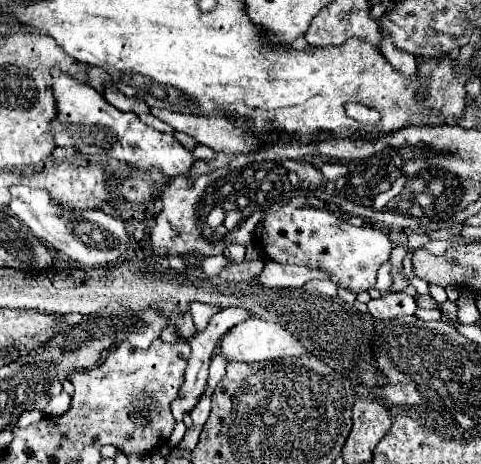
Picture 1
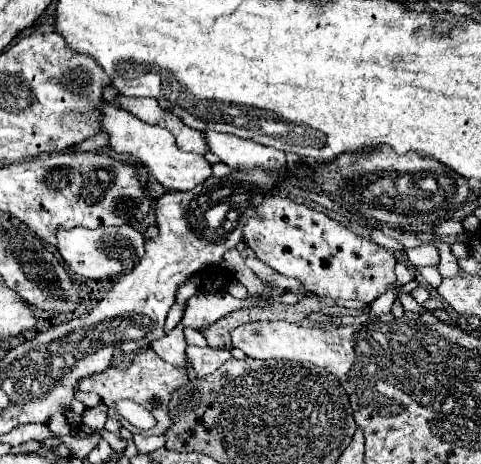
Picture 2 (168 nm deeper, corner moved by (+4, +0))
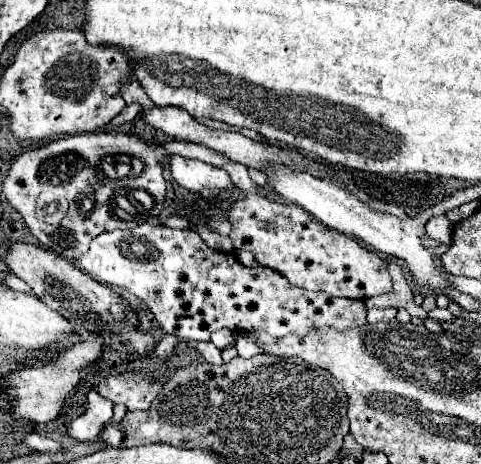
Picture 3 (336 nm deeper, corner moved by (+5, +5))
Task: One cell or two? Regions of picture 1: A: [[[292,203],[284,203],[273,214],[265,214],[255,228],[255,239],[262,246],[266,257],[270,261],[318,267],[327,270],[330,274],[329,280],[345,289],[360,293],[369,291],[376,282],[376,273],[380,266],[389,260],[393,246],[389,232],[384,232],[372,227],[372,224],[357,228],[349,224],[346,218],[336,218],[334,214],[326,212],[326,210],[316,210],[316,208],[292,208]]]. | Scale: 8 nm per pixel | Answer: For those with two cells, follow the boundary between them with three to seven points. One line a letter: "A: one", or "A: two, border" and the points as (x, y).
A: one

